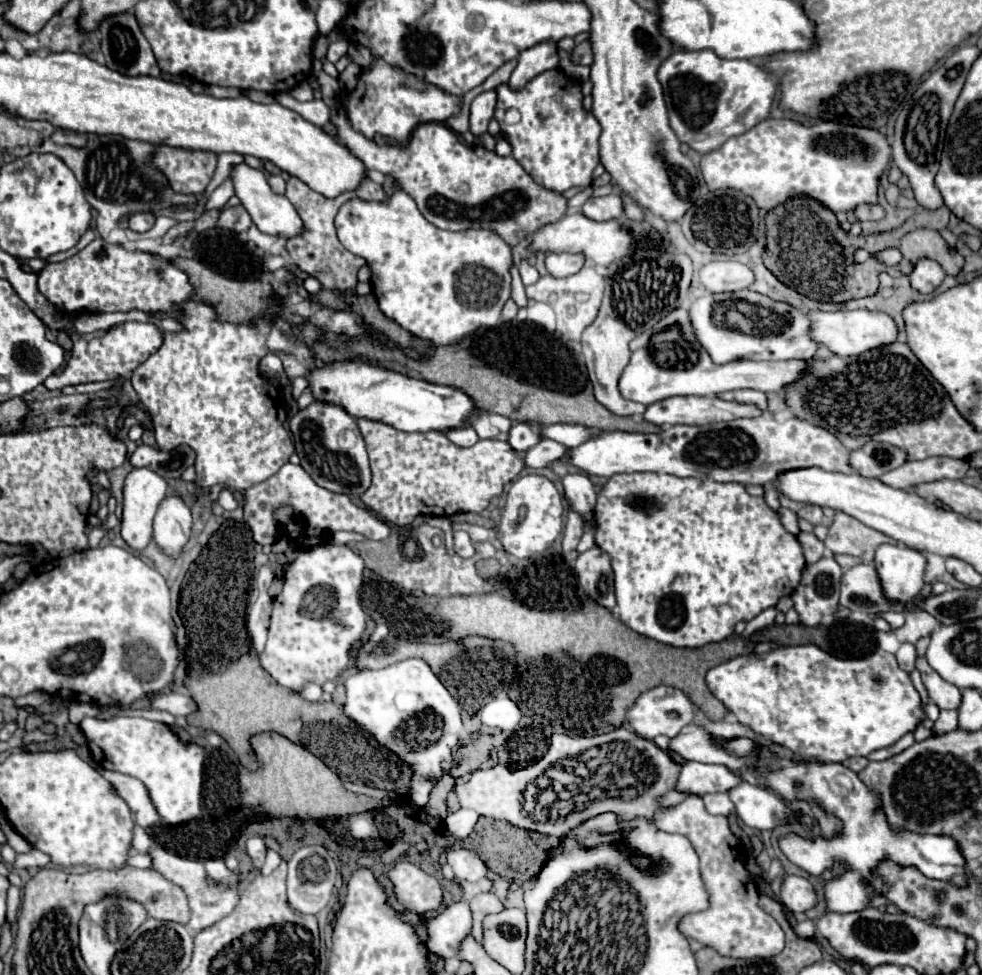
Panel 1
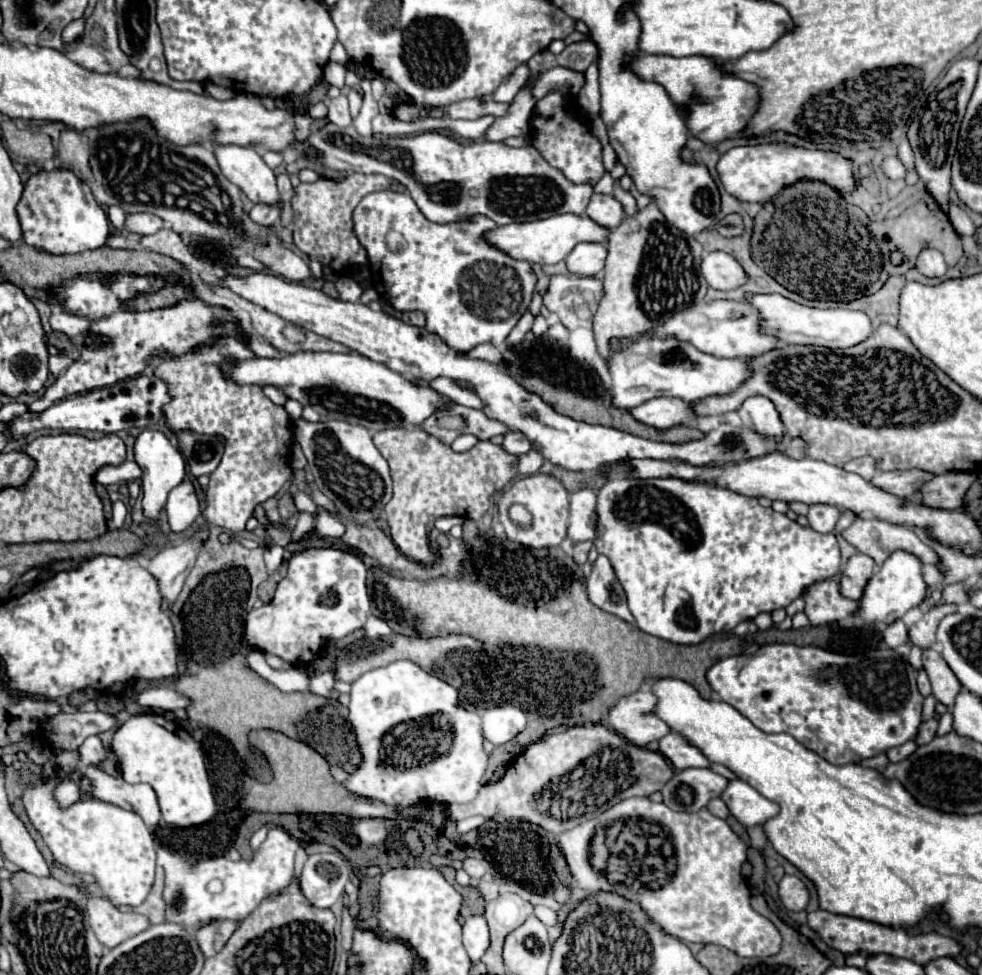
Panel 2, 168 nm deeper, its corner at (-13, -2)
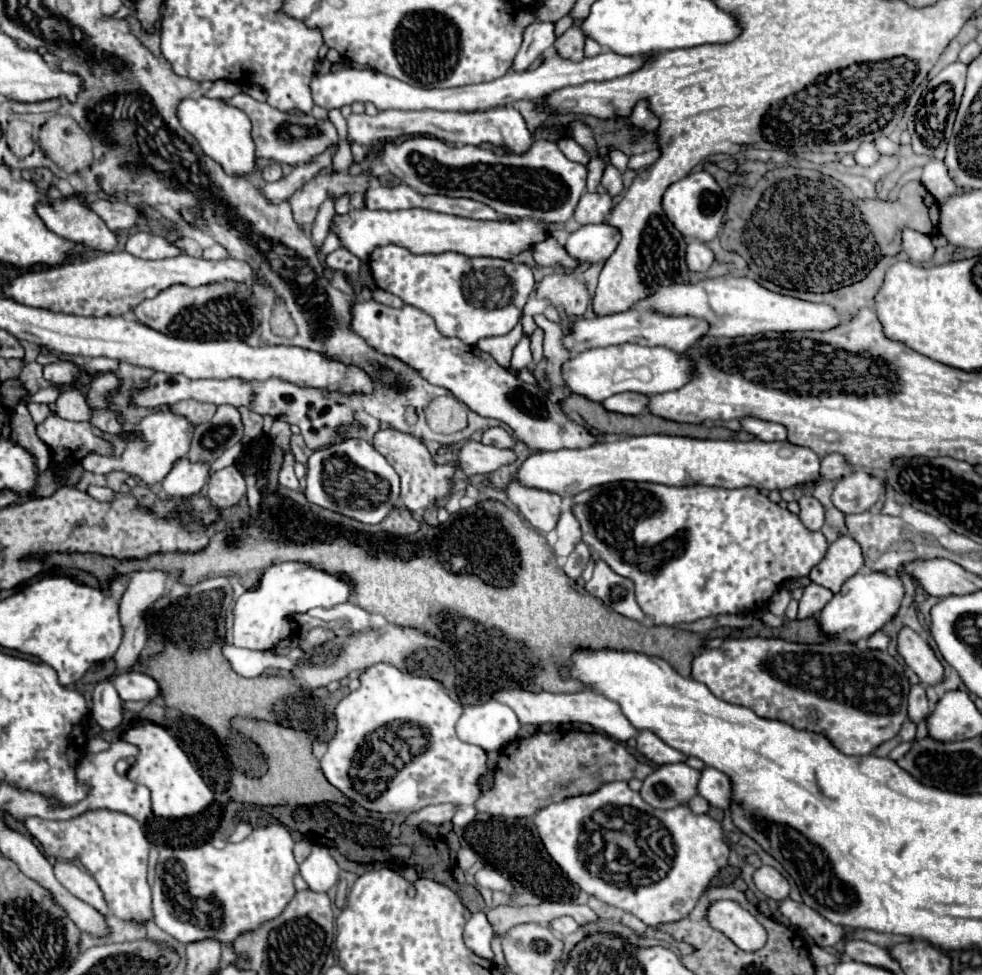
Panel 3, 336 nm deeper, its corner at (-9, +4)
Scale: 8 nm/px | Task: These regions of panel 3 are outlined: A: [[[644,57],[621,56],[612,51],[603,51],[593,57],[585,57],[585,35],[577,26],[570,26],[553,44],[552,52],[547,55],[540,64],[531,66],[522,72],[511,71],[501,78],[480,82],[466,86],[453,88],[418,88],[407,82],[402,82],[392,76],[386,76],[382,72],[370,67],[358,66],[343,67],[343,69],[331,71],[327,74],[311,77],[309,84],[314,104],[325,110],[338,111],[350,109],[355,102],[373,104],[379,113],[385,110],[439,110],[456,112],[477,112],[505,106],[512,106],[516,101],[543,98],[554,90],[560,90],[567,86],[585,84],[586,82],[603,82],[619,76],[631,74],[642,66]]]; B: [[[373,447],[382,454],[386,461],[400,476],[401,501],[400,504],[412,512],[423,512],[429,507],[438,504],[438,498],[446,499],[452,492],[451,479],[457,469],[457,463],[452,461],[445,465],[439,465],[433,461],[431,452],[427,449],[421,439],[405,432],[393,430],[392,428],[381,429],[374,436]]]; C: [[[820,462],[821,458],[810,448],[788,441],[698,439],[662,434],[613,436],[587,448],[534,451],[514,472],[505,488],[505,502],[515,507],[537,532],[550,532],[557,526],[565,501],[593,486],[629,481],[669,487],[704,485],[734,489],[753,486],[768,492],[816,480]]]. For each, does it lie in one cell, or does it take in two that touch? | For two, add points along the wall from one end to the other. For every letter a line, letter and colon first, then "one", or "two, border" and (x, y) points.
A: two, border (552, 52), (556, 52), (563, 58), (575, 62), (585, 57)
B: one
C: two, border (512, 479), (526, 487), (552, 491), (565, 500)

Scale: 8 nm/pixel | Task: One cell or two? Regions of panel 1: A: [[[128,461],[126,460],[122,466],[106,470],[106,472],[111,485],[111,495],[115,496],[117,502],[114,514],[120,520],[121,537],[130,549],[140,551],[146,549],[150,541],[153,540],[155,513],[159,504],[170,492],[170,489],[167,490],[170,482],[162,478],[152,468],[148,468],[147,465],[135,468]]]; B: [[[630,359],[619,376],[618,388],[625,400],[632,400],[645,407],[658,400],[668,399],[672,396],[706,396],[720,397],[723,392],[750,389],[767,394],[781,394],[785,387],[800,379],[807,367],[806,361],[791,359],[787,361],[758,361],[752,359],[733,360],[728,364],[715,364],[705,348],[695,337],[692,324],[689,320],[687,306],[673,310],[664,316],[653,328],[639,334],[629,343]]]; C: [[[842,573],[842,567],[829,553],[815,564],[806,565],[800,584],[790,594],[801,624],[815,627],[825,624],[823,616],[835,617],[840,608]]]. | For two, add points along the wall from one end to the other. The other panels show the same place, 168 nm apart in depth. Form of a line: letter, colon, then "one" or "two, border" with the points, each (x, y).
A: two, border (135, 468), (124, 478), (122, 486), (123, 499), (121, 502), (122, 516), (120, 521)
B: one
C: one

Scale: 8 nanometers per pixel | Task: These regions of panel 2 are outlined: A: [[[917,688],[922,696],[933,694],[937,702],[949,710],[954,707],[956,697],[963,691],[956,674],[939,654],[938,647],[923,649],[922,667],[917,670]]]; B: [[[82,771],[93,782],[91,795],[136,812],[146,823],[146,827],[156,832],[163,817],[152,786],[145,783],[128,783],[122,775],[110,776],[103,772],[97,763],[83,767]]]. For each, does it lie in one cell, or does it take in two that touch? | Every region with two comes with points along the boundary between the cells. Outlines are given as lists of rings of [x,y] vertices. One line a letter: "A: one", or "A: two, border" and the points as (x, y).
A: two, border (922, 666), (929, 679), (931, 692)
B: one

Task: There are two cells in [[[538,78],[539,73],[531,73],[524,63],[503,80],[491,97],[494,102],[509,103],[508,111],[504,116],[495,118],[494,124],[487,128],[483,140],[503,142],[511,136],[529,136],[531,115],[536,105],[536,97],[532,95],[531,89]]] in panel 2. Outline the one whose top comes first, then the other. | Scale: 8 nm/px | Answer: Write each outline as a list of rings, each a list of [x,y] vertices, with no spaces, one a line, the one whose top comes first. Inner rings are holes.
[[[526,63],[515,68],[514,72],[503,80],[500,87],[491,94],[492,100],[498,103],[511,103],[516,94],[523,88],[531,71]]]
[[[539,73],[530,74],[524,87],[520,88],[516,97],[509,103],[507,114],[504,114],[504,116],[500,118],[495,118],[494,124],[487,128],[483,140],[489,142],[503,142],[505,139],[511,138],[511,136],[529,136],[529,132],[531,132],[531,115],[533,115],[533,108],[536,105],[536,97],[532,95],[531,89],[538,78]]]

